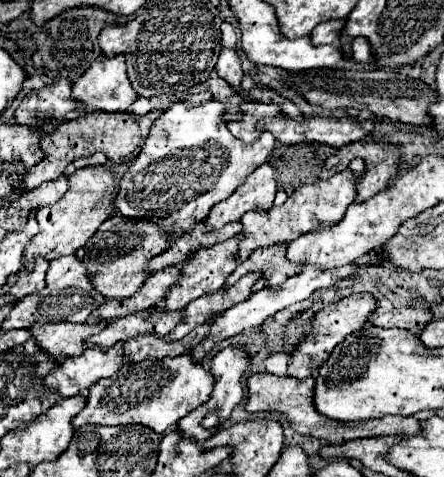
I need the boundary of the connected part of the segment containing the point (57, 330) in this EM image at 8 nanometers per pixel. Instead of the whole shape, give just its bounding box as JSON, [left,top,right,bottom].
[31,323,109,359]

